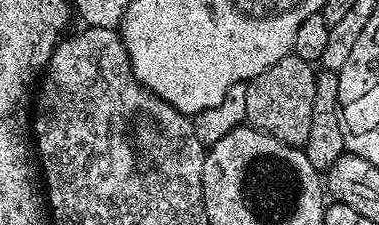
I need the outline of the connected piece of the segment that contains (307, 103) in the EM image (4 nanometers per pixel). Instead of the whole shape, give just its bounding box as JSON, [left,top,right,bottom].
[246,55,317,146]

